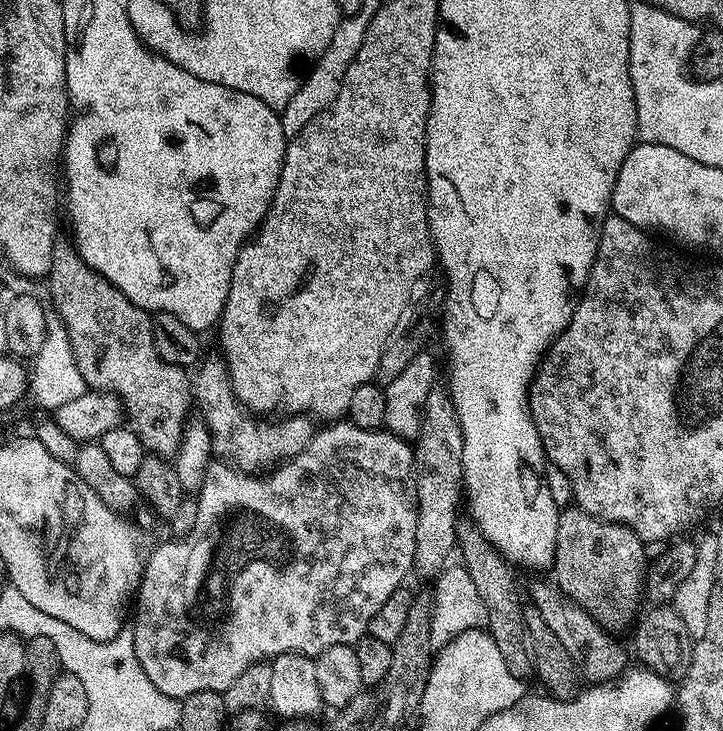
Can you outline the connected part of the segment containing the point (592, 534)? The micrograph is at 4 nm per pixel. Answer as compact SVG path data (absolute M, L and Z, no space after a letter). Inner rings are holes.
M569 506L558 518L558 542L550 572L556 587L575 604L581 604L605 629L624 628L628 623L629 627L646 582L644 548L645 541L624 524L599 520L586 510Z

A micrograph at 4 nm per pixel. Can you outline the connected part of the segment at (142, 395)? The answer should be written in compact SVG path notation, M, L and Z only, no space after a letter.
M57 243L54 254L52 255L52 265L48 271L46 283L48 283L48 296L52 299L51 307L60 315L60 321L66 326L66 330L70 334L70 346L74 350L74 358L76 359L78 370L82 370L82 378L84 379L85 385L87 385L89 389L98 392L113 392L114 395L123 402L124 411L127 414L127 417L134 425L137 434L140 435L140 440L144 444L145 449L147 449L151 455L162 456L165 458L175 457L176 452L179 450L179 444L182 442L184 424L189 420L190 413L194 408L192 380L190 379L189 373L188 376L184 373L187 371L185 371L183 367L175 364L167 364L167 362L158 354L156 343L154 342L154 330L152 329L153 317L147 310L145 310L145 308L140 308L134 302L127 300L122 294L122 290L115 288L108 279L104 276L99 276L98 273L96 273L96 271L81 258L80 253L76 251L71 243Z

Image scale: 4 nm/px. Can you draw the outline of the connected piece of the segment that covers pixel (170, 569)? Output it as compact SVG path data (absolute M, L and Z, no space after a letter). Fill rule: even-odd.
M332 422L317 431L315 438L310 442L310 446L306 446L306 450L302 450L302 454L291 456L288 460L277 463L275 467L265 471L263 474L241 472L239 468L235 468L227 462L212 462L206 470L205 482L198 491L198 519L194 521L194 530L190 530L185 536L179 538L169 538L170 540L166 541L165 544L158 545L152 553L147 553L144 561L144 574L140 578L140 586L136 589L136 595L134 597L136 621L132 625L130 624L130 631L134 638L134 654L146 674L146 678L150 678L150 682L154 682L154 686L158 691L169 696L171 700L182 701L188 696L193 696L199 692L219 692L222 694L247 668L251 668L254 664L267 661L269 658L281 656L287 652L301 652L303 656L315 658L321 656L326 650L330 650L330 646L338 646L339 644L350 644L354 646L363 636L369 635L368 627L370 626L371 619L378 613L378 610L381 609L386 600L396 590L402 587L406 581L404 579L407 578L408 572L410 576L410 573L413 571L414 538L417 534L416 453L409 441L404 440L400 436L395 436L393 432L378 428L363 428L351 422ZM172 616L180 616L180 624L172 624Z

